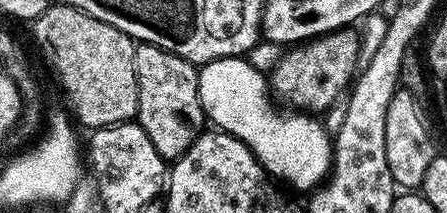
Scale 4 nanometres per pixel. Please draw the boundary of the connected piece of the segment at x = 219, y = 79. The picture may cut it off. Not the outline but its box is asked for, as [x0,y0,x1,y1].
[199,57,333,191]

